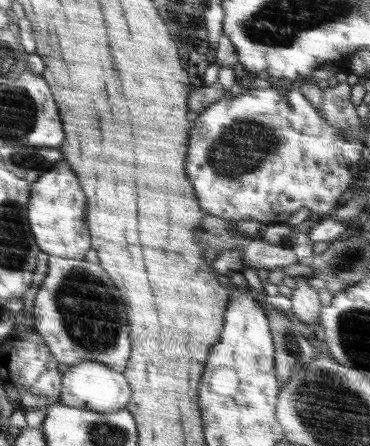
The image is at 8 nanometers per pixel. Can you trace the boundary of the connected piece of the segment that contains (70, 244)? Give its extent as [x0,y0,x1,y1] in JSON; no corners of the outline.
[29,161,91,260]

